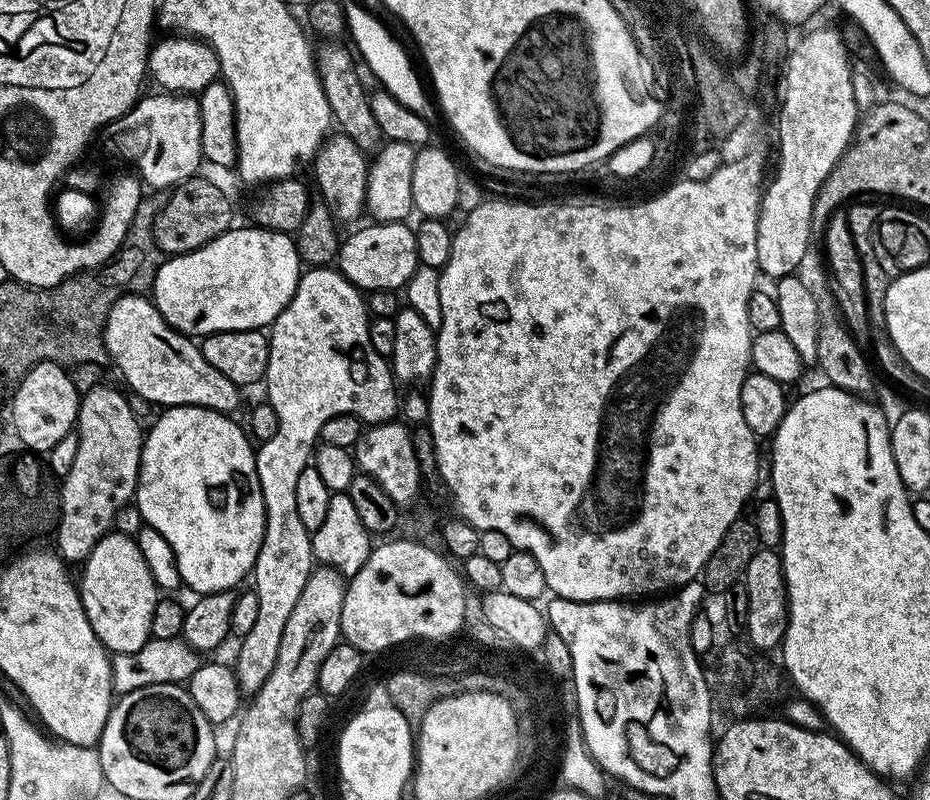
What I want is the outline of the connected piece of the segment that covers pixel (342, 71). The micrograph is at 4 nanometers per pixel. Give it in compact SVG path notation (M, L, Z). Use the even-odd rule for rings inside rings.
M324 42L315 49L316 72L322 82L322 90L326 94L326 102L332 111L335 127L343 136L350 138L354 146L358 146L365 154L375 154L385 143L382 130L378 130L378 122L374 122L374 114L370 110L368 92L360 81L360 72L356 69L357 57L351 47L343 48L340 42Z

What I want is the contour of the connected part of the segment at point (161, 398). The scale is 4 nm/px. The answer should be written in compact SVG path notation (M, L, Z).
M122 294L116 299L104 328L104 341L108 359L113 365L116 363L121 378L152 404L164 408L180 408L185 404L225 414L235 413L240 404L241 389L206 362L192 336L169 326L147 295Z

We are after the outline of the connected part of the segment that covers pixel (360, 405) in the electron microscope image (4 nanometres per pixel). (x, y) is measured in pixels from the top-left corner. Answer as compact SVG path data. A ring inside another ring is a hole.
M312 266L301 275L300 281L297 284L297 292L294 294L292 301L278 314L275 321L270 325L268 337L268 365L264 371L263 387L268 387L268 396L266 403L272 407L274 414L278 414L278 434L274 434L274 438L263 441L255 449L256 454L256 473L258 474L258 486L262 490L262 502L264 503L264 537L262 538L262 546L258 550L258 558L256 559L256 567L254 569L254 577L256 576L256 584L254 591L258 594L258 619L254 622L254 627L250 629L250 634L246 634L239 641L240 649L236 652L236 664L234 663L234 671L236 681L240 687L241 693L255 694L262 682L266 682L266 678L270 674L270 670L274 670L274 662L278 662L278 646L282 642L282 633L286 630L286 622L290 619L290 613L294 610L295 604L298 602L298 597L302 595L302 589L306 586L306 578L310 578L314 567L314 557L312 555L312 533L306 530L306 526L302 526L302 517L298 515L298 497L296 488L298 487L298 477L302 474L304 467L313 459L314 449L317 447L320 439L320 431L322 426L326 426L326 422L330 422L330 418L334 418L338 414L350 414L358 417L365 425L386 424L395 421L398 416L398 396L396 400L396 388L398 389L398 381L392 374L391 363L383 356L378 354L378 350L374 350L374 346L370 346L370 330L368 329L368 321L370 313L365 297L362 295L359 288L346 279L339 270L332 266Z

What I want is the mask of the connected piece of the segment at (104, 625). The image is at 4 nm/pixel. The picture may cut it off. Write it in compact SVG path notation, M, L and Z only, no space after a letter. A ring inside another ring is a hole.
M115 530L109 532L96 543L82 568L84 573L78 576L80 601L94 634L98 634L109 653L142 650L152 634L150 618L154 618L158 589L135 539Z

